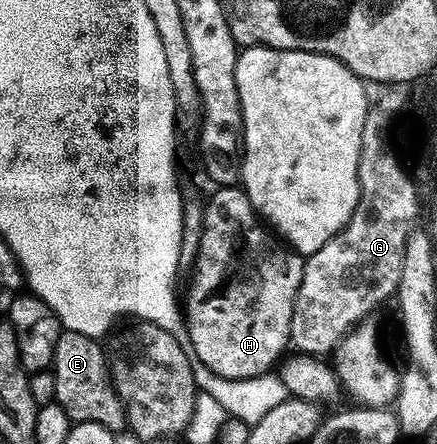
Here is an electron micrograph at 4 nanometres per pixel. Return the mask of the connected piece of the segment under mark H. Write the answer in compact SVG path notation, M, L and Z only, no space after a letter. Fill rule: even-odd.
M225 184L214 190L217 191L210 198L208 195L205 202L205 224L211 224L217 230L221 230L221 226L225 224L225 226L231 226L231 230L225 228L225 232L231 232L231 236L243 234L241 252L245 252L243 256L249 264L249 270L253 270L253 274L247 270L247 276L251 276L251 280L241 292L245 296L243 300L245 302L249 300L255 306L235 306L233 316L229 314L229 318L209 316L207 306L199 304L199 290L205 290L205 288L196 286L190 281L185 302L183 298L183 314L191 314L191 320L185 320L185 327L188 328L191 341L195 344L196 355L206 364L211 373L227 378L259 377L270 373L282 361L290 345L291 316L295 308L295 296L303 280L305 258L284 241L275 242L274 235L263 225L262 219L254 210L244 189L233 184ZM243 240L245 244L251 244L251 248L245 246L243 250ZM259 250L265 254L259 254Z

